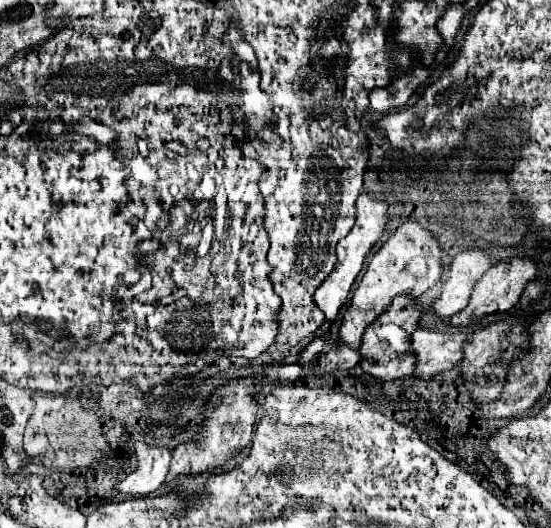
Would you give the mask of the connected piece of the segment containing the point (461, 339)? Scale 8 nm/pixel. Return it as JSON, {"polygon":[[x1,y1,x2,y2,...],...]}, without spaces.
{"polygon":[[416,329,412,333,412,347,418,353,414,377,430,379,432,375,452,369,464,357,464,349,468,343,466,333,442,333,438,329]]}

